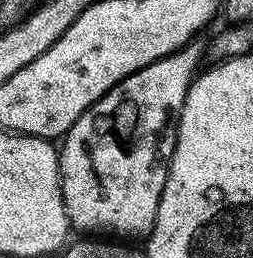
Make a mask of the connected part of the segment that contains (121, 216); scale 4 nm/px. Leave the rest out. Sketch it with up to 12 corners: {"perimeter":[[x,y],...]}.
{"perimeter":[[195,38],[124,77],[61,139],[75,230],[158,218]]}

